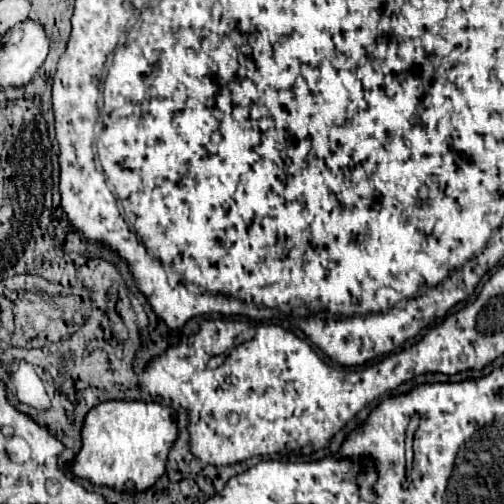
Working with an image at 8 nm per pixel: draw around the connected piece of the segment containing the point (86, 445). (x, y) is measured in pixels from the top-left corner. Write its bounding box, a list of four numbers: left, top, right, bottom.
[69,400,179,492]

